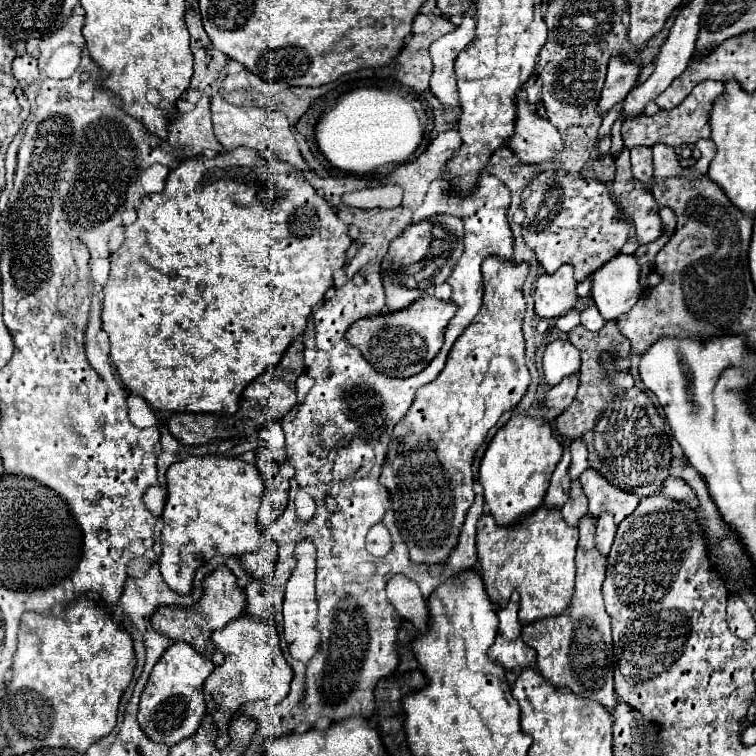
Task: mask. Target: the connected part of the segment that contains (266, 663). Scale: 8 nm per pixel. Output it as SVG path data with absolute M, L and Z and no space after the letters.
M241 614L233 622L229 622L225 628L215 630L211 634L211 640L217 644L217 648L223 652L225 660L221 666L215 666L211 676L205 680L203 694L207 702L207 712L211 714L219 736L217 736L217 748L225 748L229 742L229 722L237 714L237 710L249 702L249 700L261 700L271 698L274 706L279 704L287 692L289 682L293 678L291 666L283 658L283 650L279 646L279 632L275 628L275 622L255 618L251 614Z

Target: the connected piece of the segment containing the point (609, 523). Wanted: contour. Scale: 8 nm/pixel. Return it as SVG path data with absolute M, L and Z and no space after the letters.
M605 514L605 516L601 516L601 520L597 520L595 548L597 548L599 554L603 554L603 556L609 554L611 544L613 544L613 538L615 538L615 530L617 530L617 524L613 522L613 516Z

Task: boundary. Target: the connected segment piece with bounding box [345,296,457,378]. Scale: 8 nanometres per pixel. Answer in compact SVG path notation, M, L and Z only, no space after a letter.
M425 296L423 300L413 302L409 308L403 308L401 312L393 312L387 316L375 316L365 318L353 324L345 338L351 346L359 348L363 358L381 374L399 376L413 376L419 374L441 350L443 346L443 332L451 318L455 316L455 306L451 302L441 302L433 296Z

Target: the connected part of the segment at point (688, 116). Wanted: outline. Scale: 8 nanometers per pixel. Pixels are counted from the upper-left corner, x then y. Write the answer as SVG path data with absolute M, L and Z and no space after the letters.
M705 80L701 84L697 84L691 94L673 110L659 110L655 116L639 116L629 120L629 124L623 124L621 134L623 134L623 142L627 148L635 148L635 146L651 146L651 144L667 144L667 146L681 146L681 144L693 144L701 138L709 138L711 136L711 128L709 128L709 112L715 106L715 102L723 96L723 82L713 82L713 80Z

